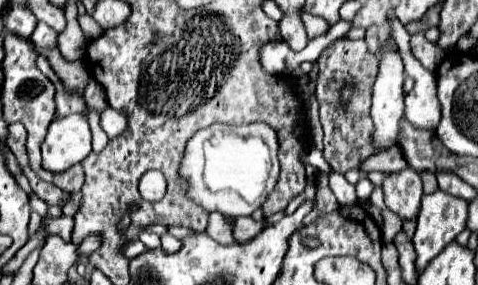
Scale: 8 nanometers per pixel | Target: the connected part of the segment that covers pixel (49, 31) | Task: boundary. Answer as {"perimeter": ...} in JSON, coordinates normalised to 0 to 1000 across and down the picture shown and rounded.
{"perimeter":[[[82,77],[65,140],[82,168],[111,168],[119,154],[119,112],[111,98],[103,98],[94,77]]]}

